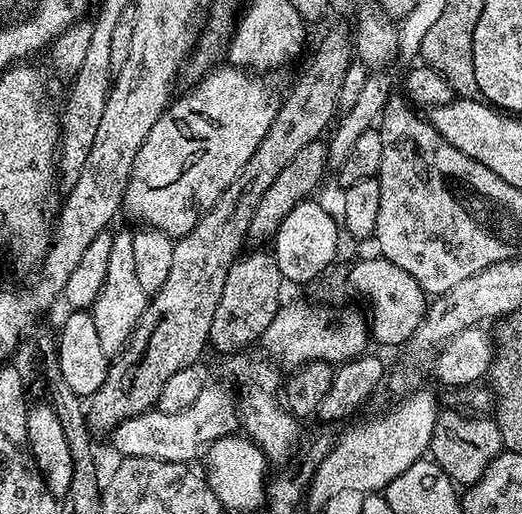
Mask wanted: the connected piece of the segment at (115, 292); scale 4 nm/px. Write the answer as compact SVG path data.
M131 229L115 231L112 234L110 261L107 262L106 278L102 280L102 290L98 292L98 298L90 307L102 352L106 352L106 356L110 360L116 358L127 345L138 320L144 314L144 310L150 301L150 296L146 292L142 292L136 274L132 236L133 231Z

